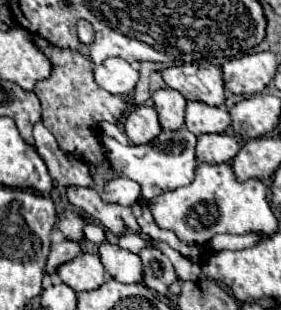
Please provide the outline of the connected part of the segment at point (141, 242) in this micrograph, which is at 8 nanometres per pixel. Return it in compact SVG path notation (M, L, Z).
M125 235L117 241L123 249L131 251L131 253L139 253L139 249L145 249L145 247L153 247L145 237L139 237L139 235Z

